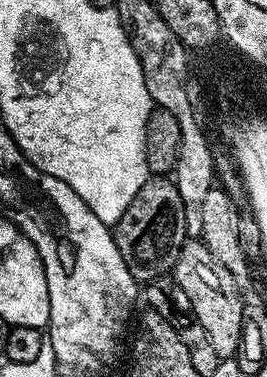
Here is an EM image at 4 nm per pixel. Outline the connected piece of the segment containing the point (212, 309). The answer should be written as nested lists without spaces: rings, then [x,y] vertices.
[[[200,239],[187,240],[182,250],[177,250],[178,258],[174,261],[174,281],[182,288],[190,309],[194,312],[193,320],[208,335],[208,343],[212,343],[212,351],[216,351],[219,359],[230,359],[237,354],[242,334],[242,311],[244,301],[238,298],[239,282],[234,280],[232,271],[208,251],[208,247]]]

